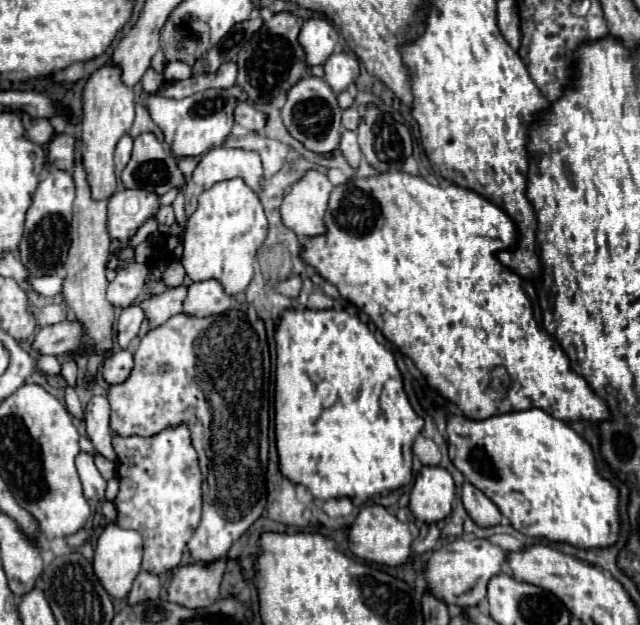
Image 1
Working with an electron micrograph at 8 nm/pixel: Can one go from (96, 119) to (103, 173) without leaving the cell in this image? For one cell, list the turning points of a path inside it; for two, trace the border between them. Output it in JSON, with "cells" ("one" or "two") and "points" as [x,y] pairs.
{"cells":"one","points":[[104,147]]}

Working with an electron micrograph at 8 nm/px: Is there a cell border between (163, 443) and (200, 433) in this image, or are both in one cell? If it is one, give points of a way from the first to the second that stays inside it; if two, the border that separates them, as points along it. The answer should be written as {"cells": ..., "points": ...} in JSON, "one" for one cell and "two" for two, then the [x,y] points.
{"cells":"two","points":[[125,437],[154,437],[169,427],[186,425],[190,431],[193,447],[198,455],[201,474]]}

